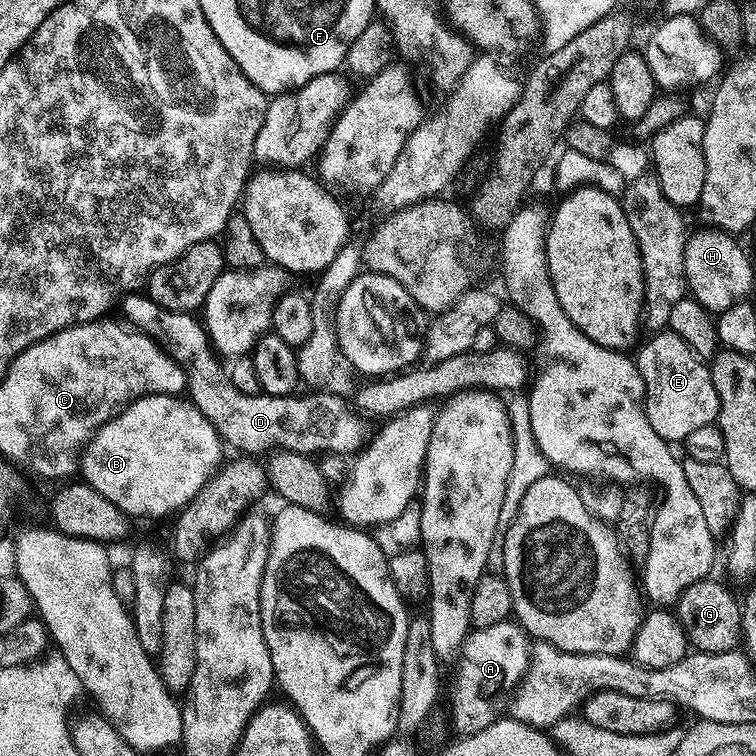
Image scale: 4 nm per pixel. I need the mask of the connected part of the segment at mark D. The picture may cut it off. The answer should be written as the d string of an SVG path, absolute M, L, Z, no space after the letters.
M142 292L128 293L121 299L121 304L125 316L123 319L135 331L151 337L177 364L187 366L187 395L216 427L221 441L229 449L237 448L240 451L237 453L240 454L267 453L278 447L305 454L352 454L365 443L369 425L360 416L348 420L348 416L340 412L340 403L345 400L343 395L338 394L334 400L328 400L332 392L320 390L316 392L320 400L311 400L308 394L301 395L300 400L296 400L292 396L242 394L242 390L238 390L238 386L230 382L225 365L219 364L221 361L208 339L203 323L193 313L166 310Z

